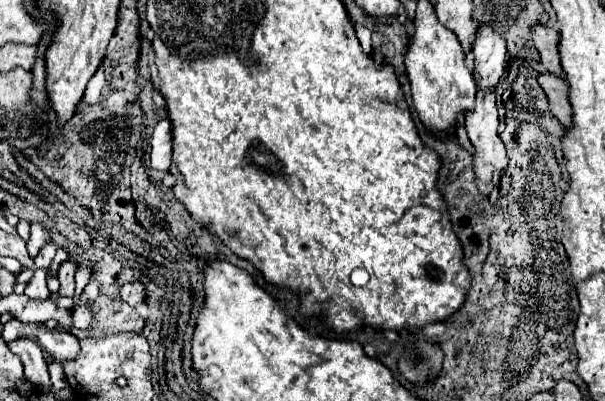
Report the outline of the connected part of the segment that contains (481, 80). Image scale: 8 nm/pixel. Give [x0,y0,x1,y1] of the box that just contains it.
[473,27,507,89]

